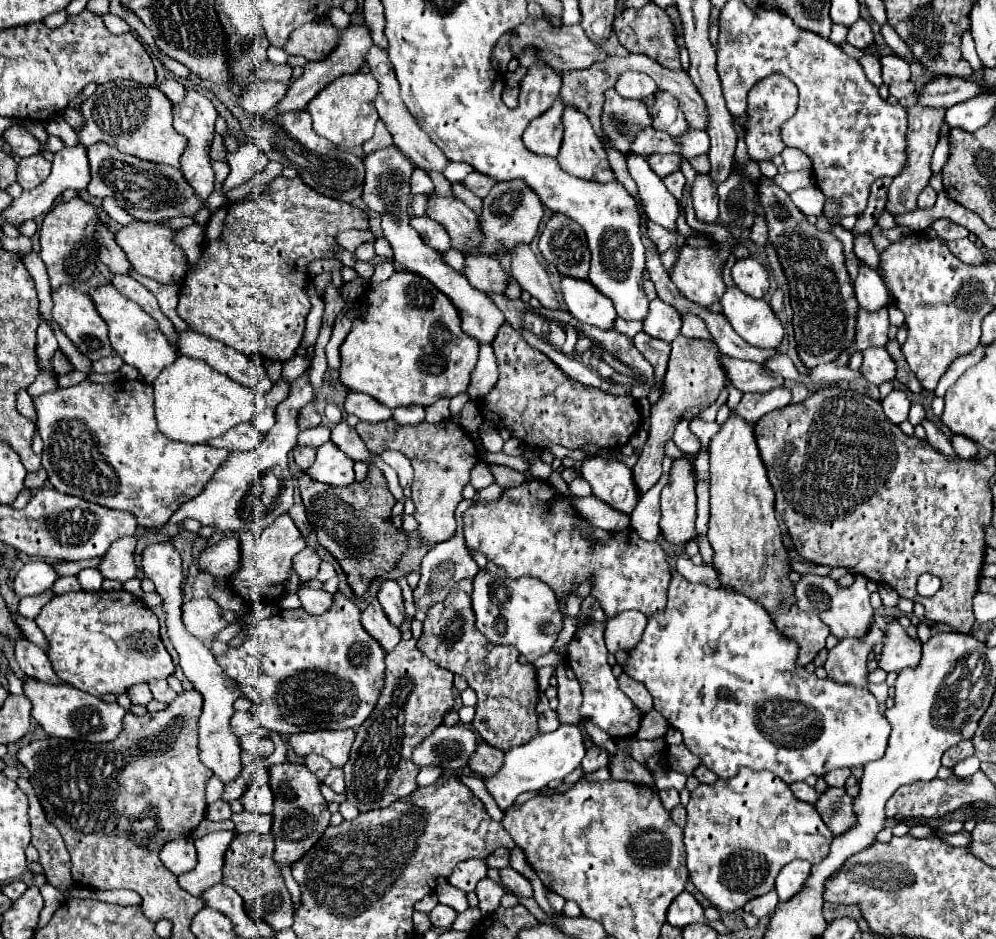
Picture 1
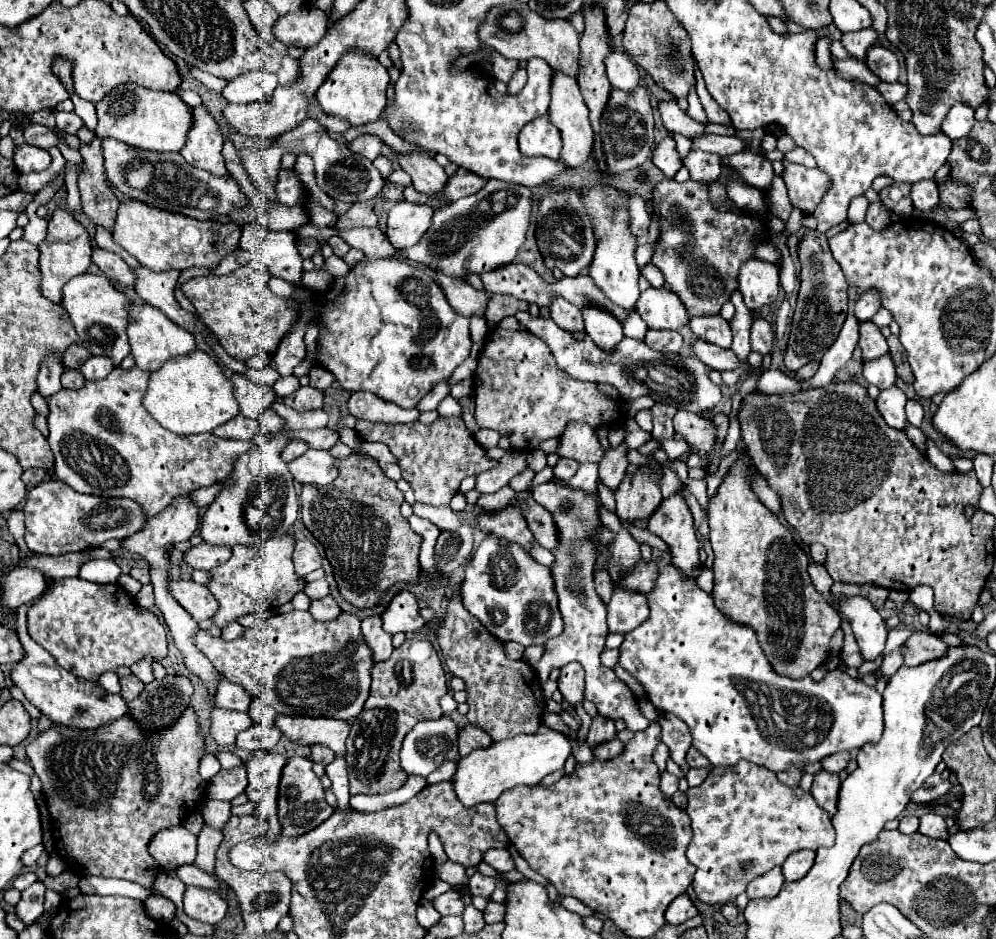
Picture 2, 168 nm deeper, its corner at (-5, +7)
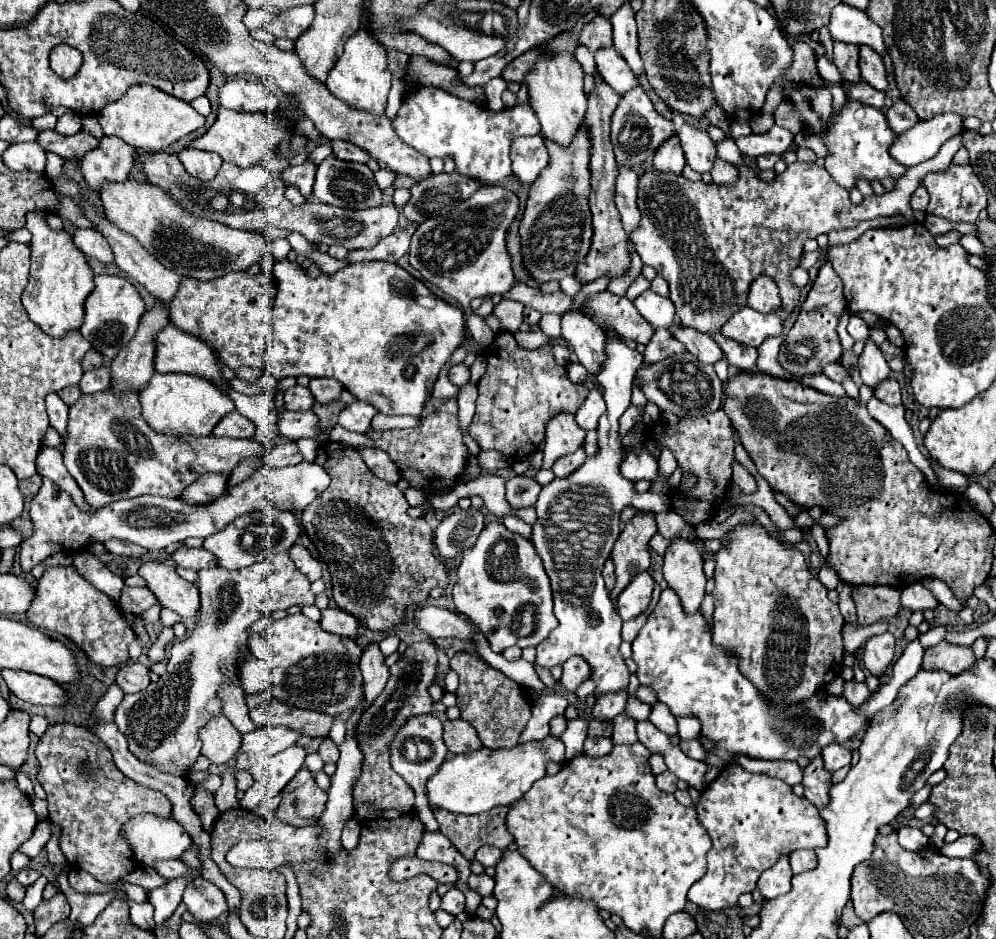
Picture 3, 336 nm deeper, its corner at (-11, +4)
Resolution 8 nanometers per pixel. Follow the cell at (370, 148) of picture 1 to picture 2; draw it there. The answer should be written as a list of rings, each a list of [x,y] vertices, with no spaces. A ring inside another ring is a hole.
[[[361,134],[349,142],[349,148],[353,152],[365,154],[365,158],[369,158],[369,160],[375,160],[381,154],[383,146],[385,146],[385,142],[377,134]]]

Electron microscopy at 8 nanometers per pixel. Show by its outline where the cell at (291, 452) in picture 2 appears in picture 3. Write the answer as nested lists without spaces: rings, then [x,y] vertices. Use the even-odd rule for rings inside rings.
[[[287,441],[283,445],[275,445],[271,447],[265,455],[263,455],[263,463],[271,465],[271,467],[287,467],[287,465],[297,465],[301,463],[301,453],[297,449],[295,443]]]

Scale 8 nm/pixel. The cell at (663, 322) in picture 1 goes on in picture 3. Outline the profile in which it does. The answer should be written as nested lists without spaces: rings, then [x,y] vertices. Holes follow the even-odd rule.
[[[647,289],[645,293],[641,293],[635,301],[637,311],[655,327],[663,327],[663,329],[671,329],[673,321],[675,321],[675,307],[671,305],[669,297],[661,297],[655,291]]]

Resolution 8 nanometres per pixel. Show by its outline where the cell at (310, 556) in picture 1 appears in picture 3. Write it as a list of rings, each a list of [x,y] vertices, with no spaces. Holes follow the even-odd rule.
[[[293,545],[291,549],[289,549],[289,555],[291,555],[291,561],[295,563],[295,567],[303,573],[303,575],[307,575],[307,579],[309,581],[317,581],[319,577],[321,577],[321,565],[319,565],[319,561],[315,561],[313,557],[311,557],[311,553],[303,547],[303,545]]]

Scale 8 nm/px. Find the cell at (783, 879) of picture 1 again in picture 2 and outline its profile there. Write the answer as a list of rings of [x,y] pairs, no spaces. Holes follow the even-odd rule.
[[[799,850],[799,852],[793,852],[785,864],[781,866],[783,868],[783,876],[785,876],[785,882],[795,882],[795,880],[801,880],[813,866],[815,862],[815,852],[813,850]]]

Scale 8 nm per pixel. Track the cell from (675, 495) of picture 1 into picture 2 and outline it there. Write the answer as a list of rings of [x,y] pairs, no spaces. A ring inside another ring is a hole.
[[[681,492],[665,498],[659,508],[649,516],[647,530],[671,548],[673,564],[689,578],[697,578],[699,568],[699,542],[695,536],[695,522],[687,500]]]

